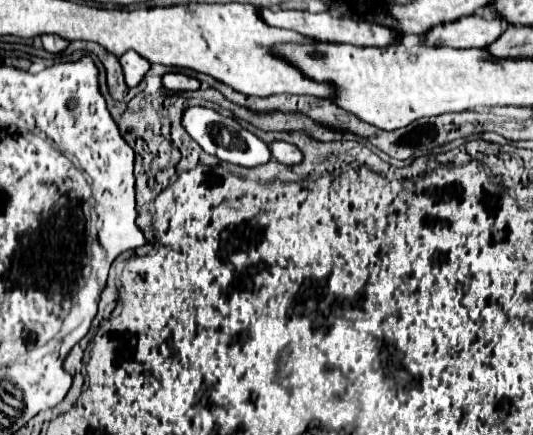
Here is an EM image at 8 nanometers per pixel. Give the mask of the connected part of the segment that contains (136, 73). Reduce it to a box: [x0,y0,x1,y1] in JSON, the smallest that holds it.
[119,53,151,87]

